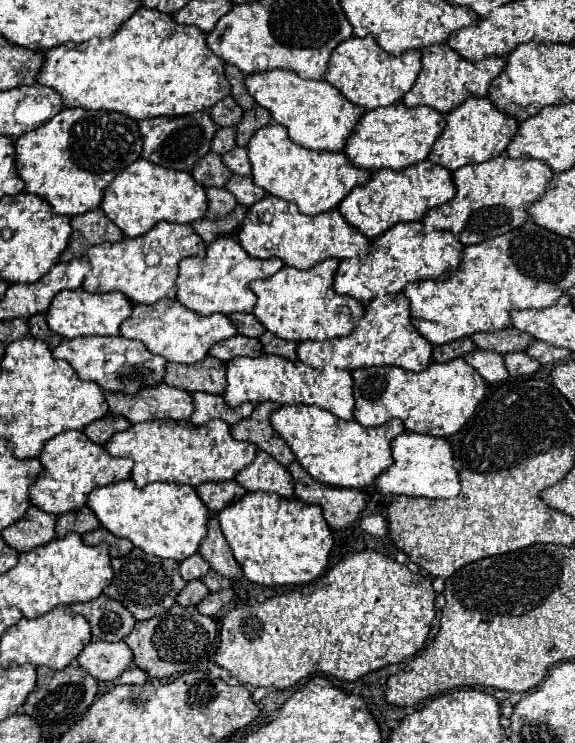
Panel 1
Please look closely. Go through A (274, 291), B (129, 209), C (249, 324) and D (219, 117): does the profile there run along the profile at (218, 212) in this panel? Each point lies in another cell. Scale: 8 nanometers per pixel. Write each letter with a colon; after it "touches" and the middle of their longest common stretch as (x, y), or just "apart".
A: apart
B: touches (207, 202)
C: apart
D: apart

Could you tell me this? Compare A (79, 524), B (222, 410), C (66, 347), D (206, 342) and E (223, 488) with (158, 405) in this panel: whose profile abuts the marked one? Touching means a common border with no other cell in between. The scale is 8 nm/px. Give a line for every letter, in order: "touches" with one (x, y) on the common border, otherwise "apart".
A: apart
B: touches (193, 406)
C: touches (129, 393)
D: apart
E: apart

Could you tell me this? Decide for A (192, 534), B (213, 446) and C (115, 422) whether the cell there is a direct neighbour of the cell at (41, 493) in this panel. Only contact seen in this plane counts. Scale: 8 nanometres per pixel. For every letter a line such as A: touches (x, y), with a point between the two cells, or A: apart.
A: touches (102, 486)
B: touches (121, 457)
C: touches (92, 440)

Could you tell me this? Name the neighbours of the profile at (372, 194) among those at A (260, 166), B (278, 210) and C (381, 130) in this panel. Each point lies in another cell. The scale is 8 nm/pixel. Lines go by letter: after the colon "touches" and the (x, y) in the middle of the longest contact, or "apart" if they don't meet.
A: touches (354, 187)
B: touches (352, 226)
C: touches (400, 168)

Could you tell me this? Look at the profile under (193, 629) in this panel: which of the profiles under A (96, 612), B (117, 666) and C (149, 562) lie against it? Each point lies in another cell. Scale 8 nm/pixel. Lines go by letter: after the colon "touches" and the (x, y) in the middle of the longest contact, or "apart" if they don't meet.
A: touches (130, 632)
B: touches (129, 648)
C: touches (158, 615)

